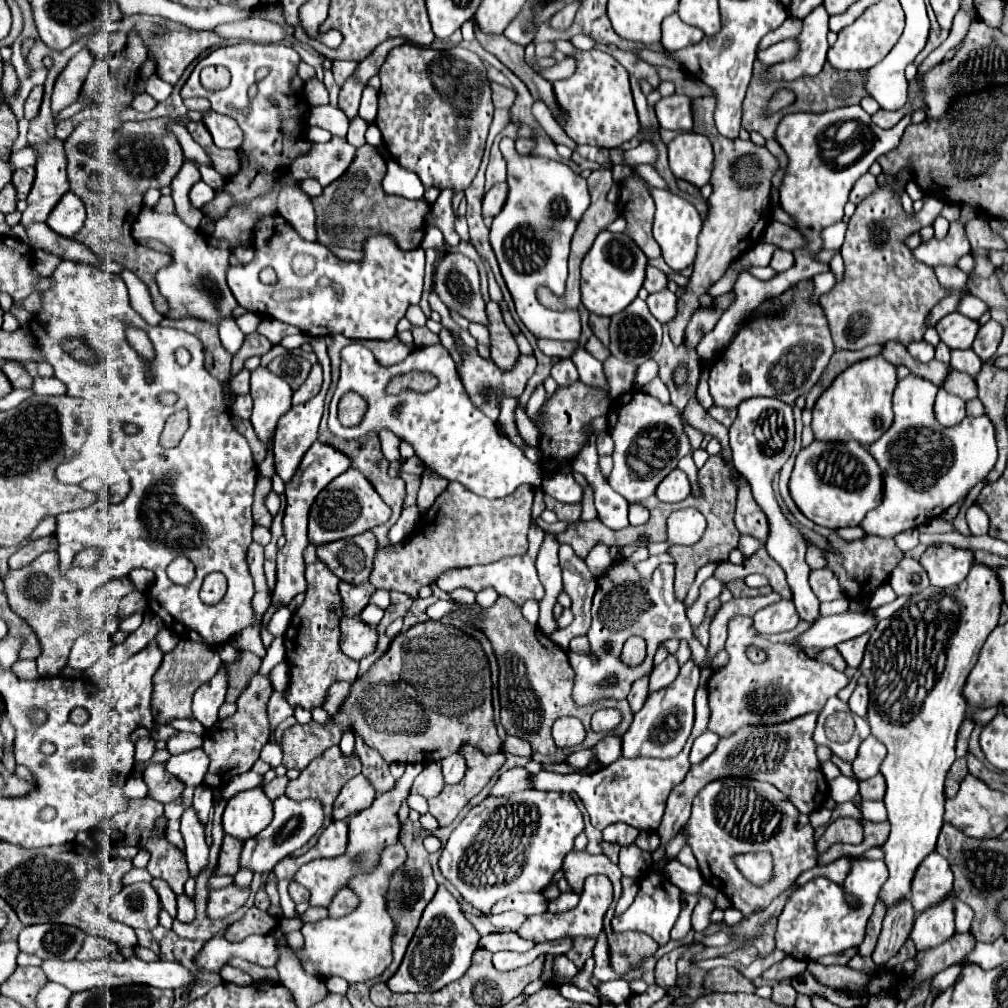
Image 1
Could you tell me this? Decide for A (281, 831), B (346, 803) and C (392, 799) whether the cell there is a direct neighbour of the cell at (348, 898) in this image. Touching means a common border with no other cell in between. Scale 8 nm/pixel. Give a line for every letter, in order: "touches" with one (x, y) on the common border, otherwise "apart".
A: apart
B: apart
C: touches (334, 895)

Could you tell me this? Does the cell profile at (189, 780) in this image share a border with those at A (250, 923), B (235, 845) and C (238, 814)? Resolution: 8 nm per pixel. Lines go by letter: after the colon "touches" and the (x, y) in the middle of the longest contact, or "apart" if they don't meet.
A: apart
B: apart
C: apart

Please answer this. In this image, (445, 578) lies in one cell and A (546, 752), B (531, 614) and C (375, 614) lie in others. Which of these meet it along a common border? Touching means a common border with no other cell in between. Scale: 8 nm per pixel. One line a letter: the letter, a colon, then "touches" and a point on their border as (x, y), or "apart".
A: touches (510, 600)
B: touches (528, 600)
C: apart

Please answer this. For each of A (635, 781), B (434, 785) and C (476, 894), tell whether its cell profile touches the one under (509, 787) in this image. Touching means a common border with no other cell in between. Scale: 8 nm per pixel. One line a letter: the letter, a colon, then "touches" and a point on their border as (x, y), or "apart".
A: touches (532, 781)
B: apart
C: touches (511, 793)

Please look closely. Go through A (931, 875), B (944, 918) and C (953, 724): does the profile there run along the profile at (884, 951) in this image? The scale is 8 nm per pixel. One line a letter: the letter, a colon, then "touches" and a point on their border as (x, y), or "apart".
A: touches (912, 907)
B: touches (912, 926)
C: touches (897, 903)

